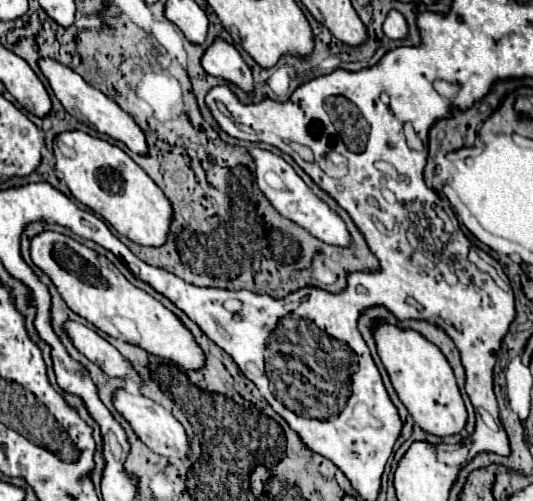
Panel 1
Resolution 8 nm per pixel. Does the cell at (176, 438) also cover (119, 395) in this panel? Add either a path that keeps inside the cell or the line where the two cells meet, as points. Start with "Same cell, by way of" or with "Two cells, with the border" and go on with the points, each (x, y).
Same cell, by way of (148, 416)

